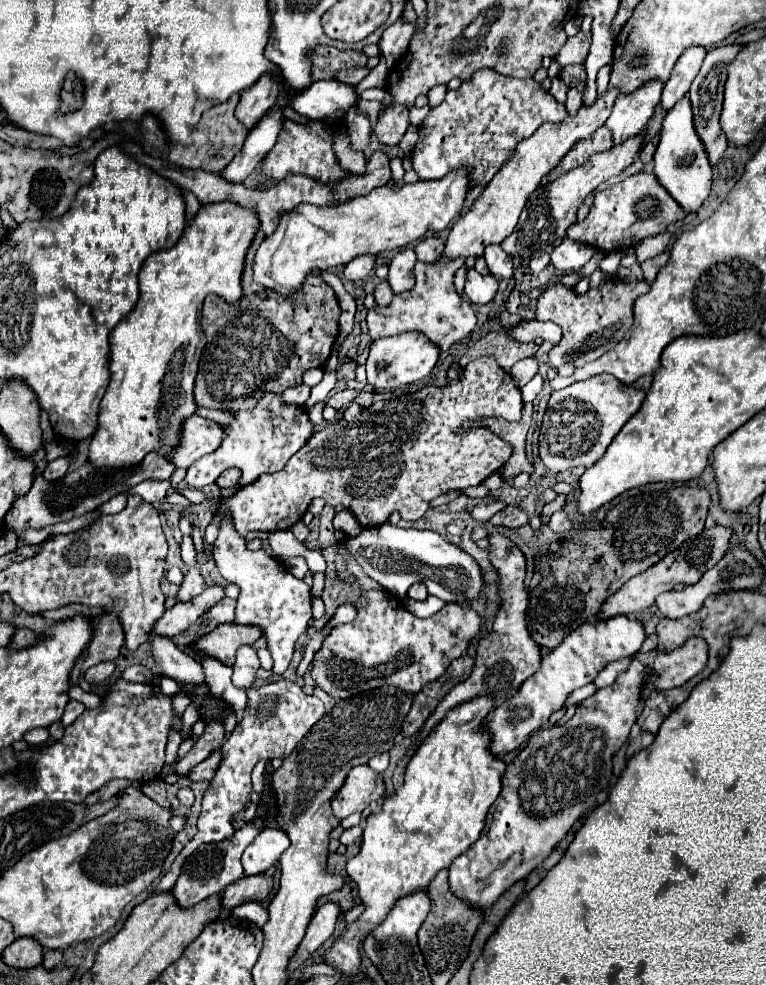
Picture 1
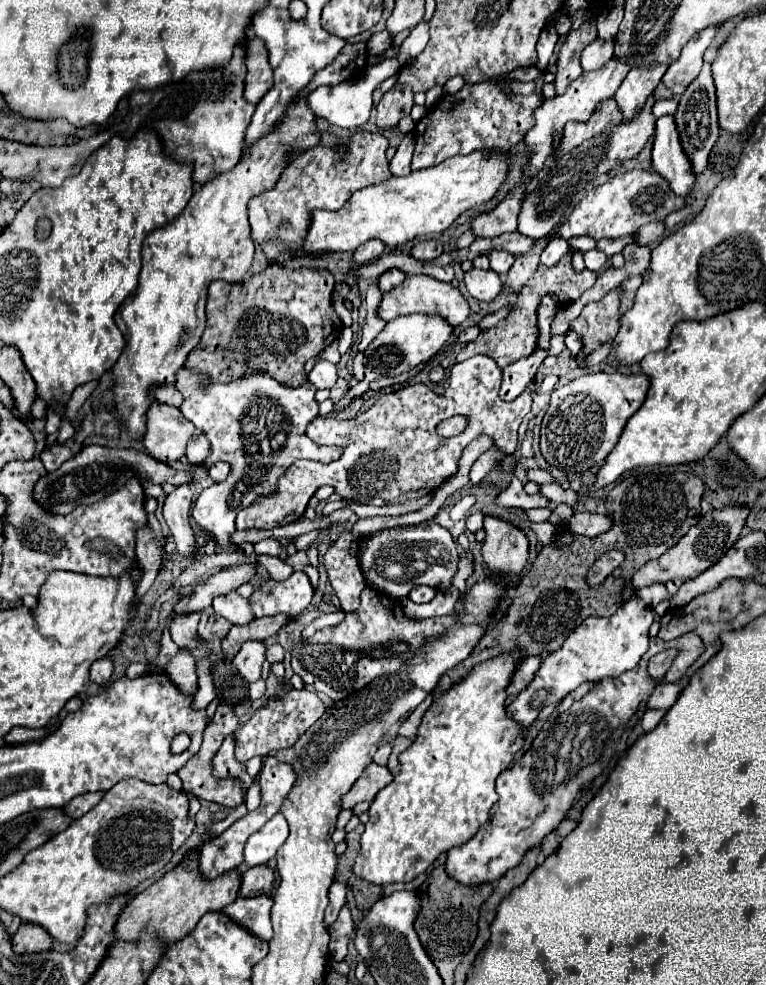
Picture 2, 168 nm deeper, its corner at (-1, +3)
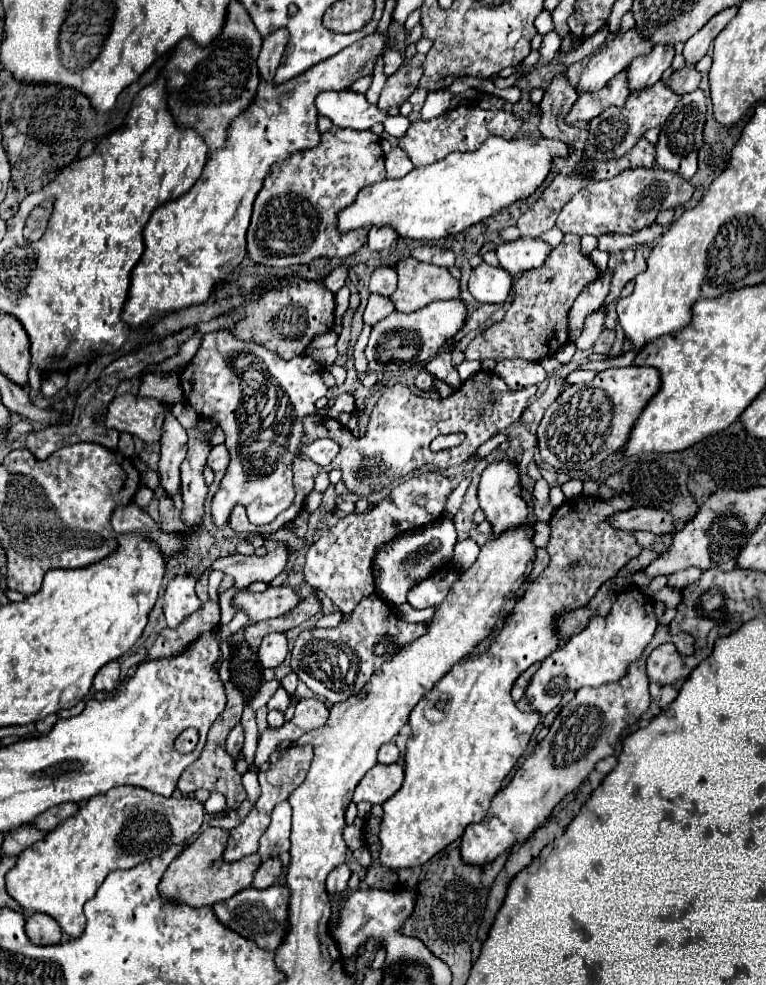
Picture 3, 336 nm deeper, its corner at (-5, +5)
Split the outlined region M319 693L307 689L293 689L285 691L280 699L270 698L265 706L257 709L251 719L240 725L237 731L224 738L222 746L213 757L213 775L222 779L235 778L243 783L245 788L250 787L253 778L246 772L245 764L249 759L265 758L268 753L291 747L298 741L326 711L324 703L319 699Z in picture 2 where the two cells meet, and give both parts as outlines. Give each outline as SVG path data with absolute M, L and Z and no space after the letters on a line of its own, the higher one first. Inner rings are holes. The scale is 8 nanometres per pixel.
M307 689L285 691L280 699L270 698L265 706L257 709L251 719L240 725L234 734L236 741L235 756L239 763L246 764L249 759L265 758L268 753L291 747L298 741L326 711L324 703L319 699L319 693Z
M234 734L224 738L222 746L213 757L213 775L222 779L235 778L243 783L245 788L250 787L253 778L246 772L245 764L239 763L235 756L235 738Z

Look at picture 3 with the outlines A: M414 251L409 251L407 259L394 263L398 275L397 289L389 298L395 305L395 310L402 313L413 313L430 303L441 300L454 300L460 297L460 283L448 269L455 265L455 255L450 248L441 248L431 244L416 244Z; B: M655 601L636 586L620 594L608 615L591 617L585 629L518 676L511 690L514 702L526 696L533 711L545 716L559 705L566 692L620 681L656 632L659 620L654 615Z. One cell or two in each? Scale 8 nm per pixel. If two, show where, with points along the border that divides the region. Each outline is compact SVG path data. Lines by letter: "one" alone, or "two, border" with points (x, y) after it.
A: two, border (409, 255), (417, 260), (433, 263), (447, 269)
B: two, border (541, 662), (529, 680), (524, 691), (525, 695)

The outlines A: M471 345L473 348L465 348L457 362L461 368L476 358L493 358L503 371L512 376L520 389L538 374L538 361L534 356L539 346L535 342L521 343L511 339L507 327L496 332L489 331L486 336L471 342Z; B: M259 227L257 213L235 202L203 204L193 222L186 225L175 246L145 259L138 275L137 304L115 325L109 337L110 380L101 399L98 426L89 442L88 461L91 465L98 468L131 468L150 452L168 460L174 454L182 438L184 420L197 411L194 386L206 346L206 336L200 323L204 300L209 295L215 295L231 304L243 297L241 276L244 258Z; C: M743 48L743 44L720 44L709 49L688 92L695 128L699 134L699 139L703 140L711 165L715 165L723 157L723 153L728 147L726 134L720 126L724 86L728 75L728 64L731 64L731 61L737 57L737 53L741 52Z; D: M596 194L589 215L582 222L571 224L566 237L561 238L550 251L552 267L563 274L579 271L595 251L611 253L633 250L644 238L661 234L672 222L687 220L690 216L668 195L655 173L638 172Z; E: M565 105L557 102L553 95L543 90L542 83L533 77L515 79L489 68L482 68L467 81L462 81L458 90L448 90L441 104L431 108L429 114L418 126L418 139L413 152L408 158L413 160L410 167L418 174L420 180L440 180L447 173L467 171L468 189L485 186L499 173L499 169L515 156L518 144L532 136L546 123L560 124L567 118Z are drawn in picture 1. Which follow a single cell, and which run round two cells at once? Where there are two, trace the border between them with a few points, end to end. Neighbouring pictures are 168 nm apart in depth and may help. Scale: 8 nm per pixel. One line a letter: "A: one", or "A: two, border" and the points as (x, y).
A: two, border (533, 357), (529, 356), (519, 359), (510, 368), (509, 372)
B: one
C: one
D: two, border (566, 237), (576, 242), (588, 244), (594, 251)
E: one

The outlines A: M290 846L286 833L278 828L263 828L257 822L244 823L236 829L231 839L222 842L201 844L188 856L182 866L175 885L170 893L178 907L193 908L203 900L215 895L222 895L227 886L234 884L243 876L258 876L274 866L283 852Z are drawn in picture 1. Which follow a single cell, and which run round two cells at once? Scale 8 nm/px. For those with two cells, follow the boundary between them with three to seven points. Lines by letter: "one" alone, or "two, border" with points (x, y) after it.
A: two, border (262, 827), (242, 851), (241, 864), (244, 874)

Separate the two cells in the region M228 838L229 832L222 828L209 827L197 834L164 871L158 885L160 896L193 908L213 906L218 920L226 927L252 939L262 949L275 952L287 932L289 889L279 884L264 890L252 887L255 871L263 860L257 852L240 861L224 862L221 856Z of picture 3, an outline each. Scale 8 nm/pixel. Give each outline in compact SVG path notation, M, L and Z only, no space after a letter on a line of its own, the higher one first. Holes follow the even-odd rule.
M209 827L197 834L192 841L187 843L188 847L183 848L182 852L170 862L170 865L168 865L166 871L164 871L158 885L160 896L174 904L184 904L193 908L201 908L205 906L214 906L215 903L230 899L230 897L243 891L243 889L250 888L253 883L255 871L257 871L263 860L257 852L250 856L243 857L240 861L235 861L233 863L224 862L221 856L226 848L228 838L229 832L222 828Z
M275 884L267 889L258 890L254 887L243 889L225 901L215 903L213 908L221 923L237 931L239 935L252 939L262 949L275 952L287 932L287 907L289 889L284 885Z

